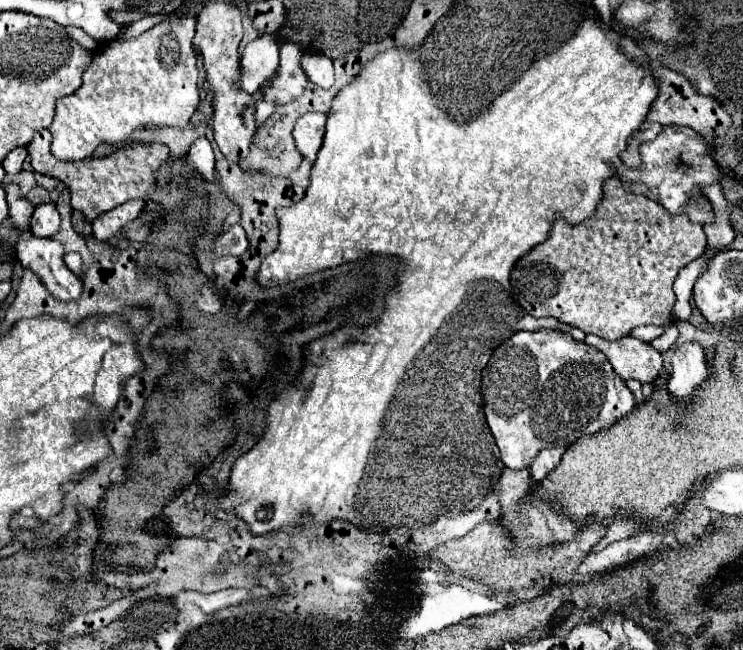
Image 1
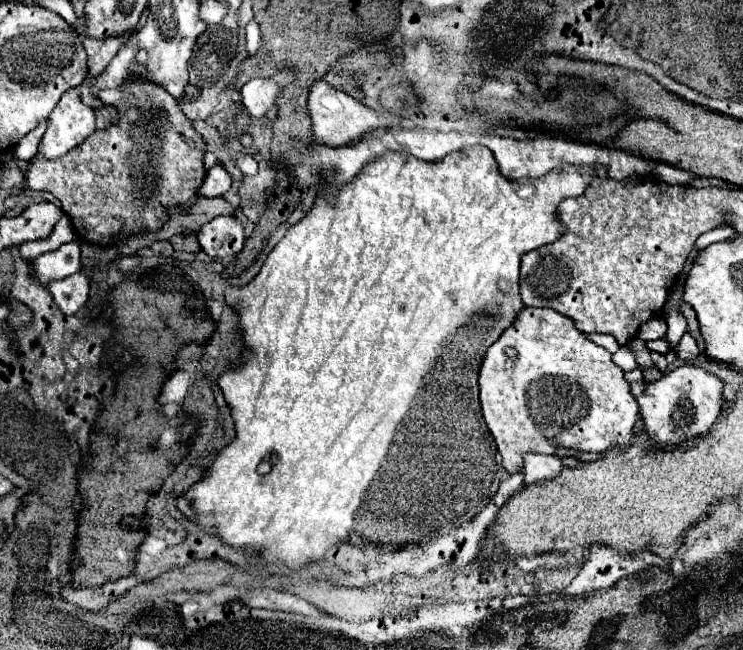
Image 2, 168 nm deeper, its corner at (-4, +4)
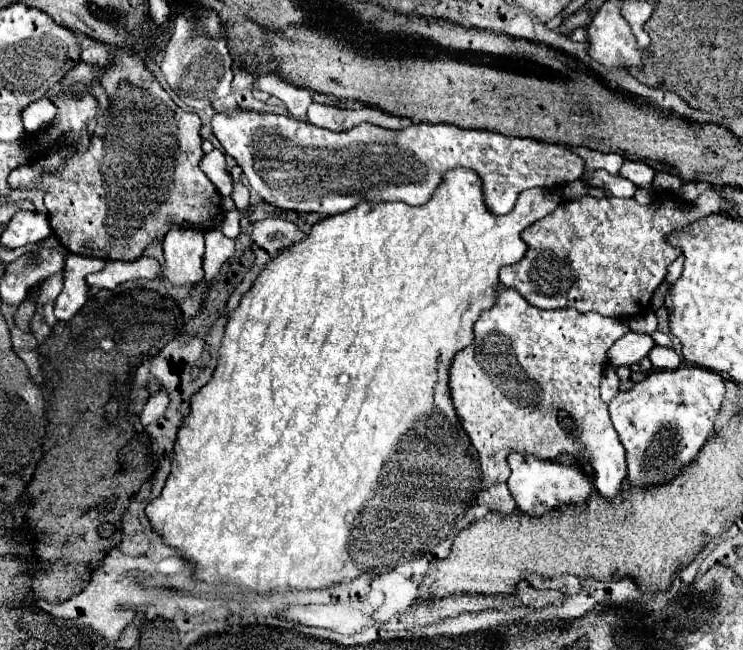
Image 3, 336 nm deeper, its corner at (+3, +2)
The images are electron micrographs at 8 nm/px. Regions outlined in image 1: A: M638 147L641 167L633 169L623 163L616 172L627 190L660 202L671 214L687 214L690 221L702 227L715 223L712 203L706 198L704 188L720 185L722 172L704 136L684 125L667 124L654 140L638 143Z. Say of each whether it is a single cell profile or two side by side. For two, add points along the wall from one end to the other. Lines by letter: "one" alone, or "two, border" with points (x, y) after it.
A: one

